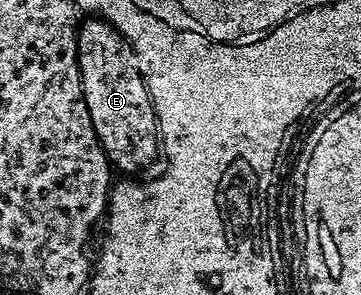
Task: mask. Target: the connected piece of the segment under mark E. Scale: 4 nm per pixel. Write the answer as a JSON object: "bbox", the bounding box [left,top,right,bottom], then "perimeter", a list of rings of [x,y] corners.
{"bbox":[78,17,160,176],"perimeter":[[[90,17],[78,29],[78,68],[84,101],[107,159],[117,170],[119,167],[123,171],[123,176],[137,176],[137,171],[144,170],[160,155],[158,118],[142,79],[138,54],[111,23]]]}

